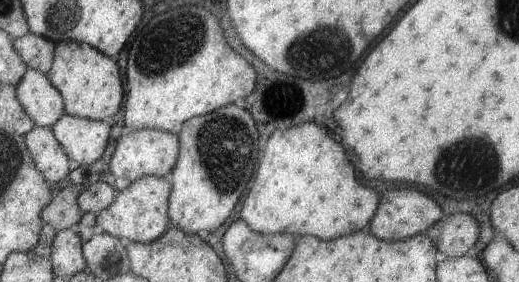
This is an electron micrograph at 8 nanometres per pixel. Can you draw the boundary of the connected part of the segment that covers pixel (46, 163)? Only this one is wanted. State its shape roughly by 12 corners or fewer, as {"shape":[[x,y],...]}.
{"shape":[[51,127],[23,137],[34,166],[48,184],[66,178],[69,158]]}

